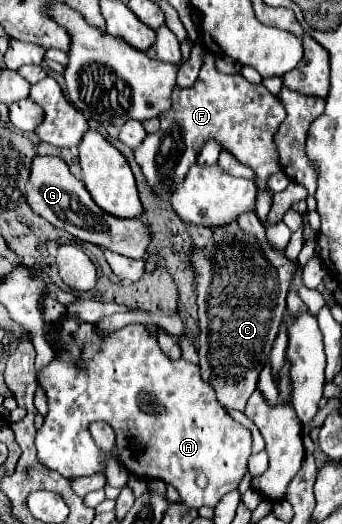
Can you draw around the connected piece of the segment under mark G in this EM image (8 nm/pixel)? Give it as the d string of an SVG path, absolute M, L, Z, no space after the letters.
M34 156L32 168L30 168L30 180L26 186L26 202L28 206L42 218L46 218L50 224L54 224L60 230L66 230L74 238L80 238L84 242L96 244L100 248L118 252L128 258L144 258L146 250L152 242L152 234L144 222L138 218L132 220L116 220L114 216L108 216L104 210L100 210L94 200L90 198L88 190L84 188L84 182L72 176L68 170L68 164L56 156Z

